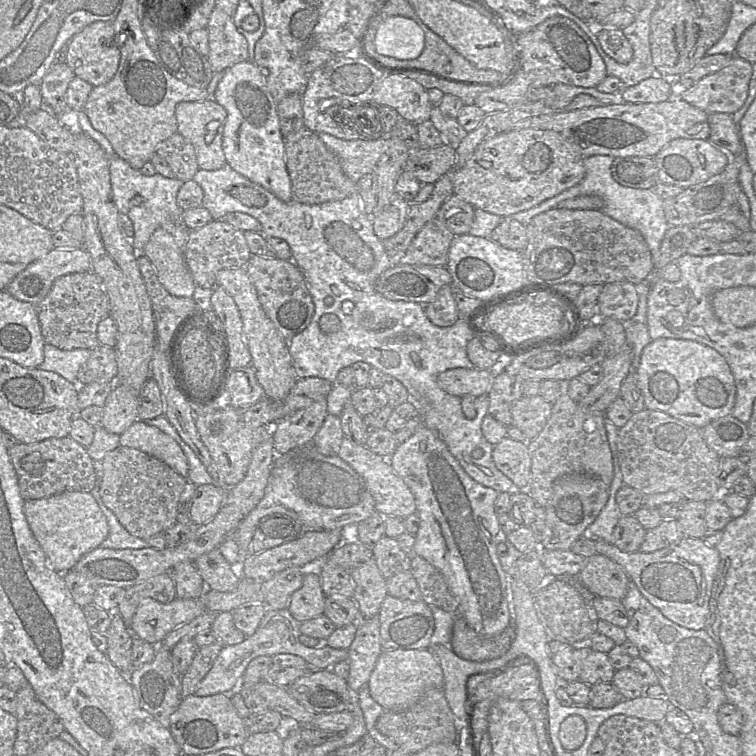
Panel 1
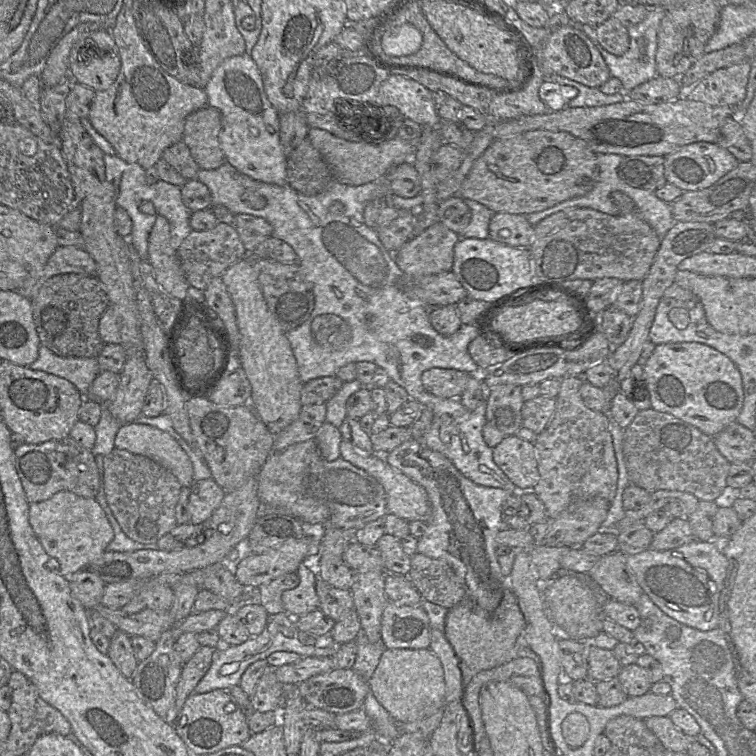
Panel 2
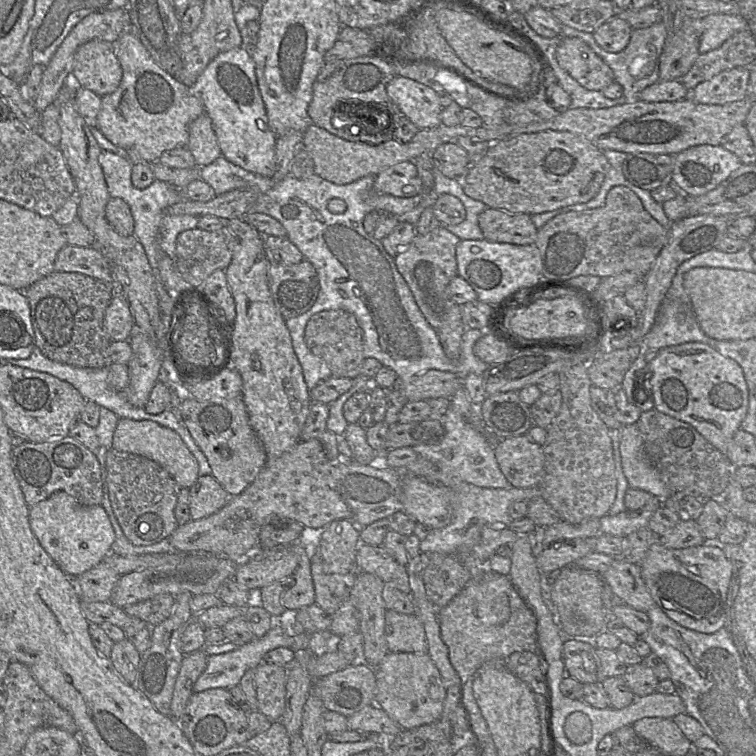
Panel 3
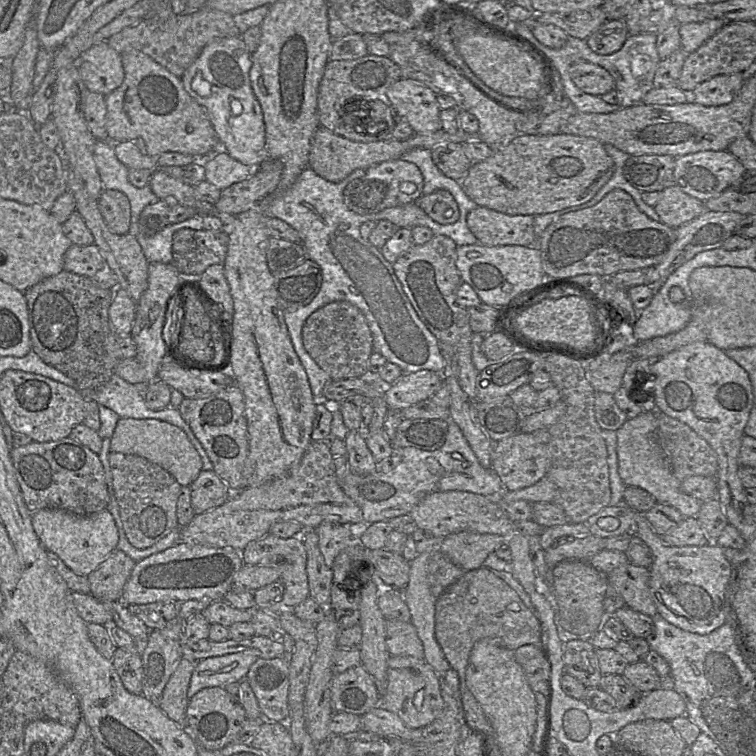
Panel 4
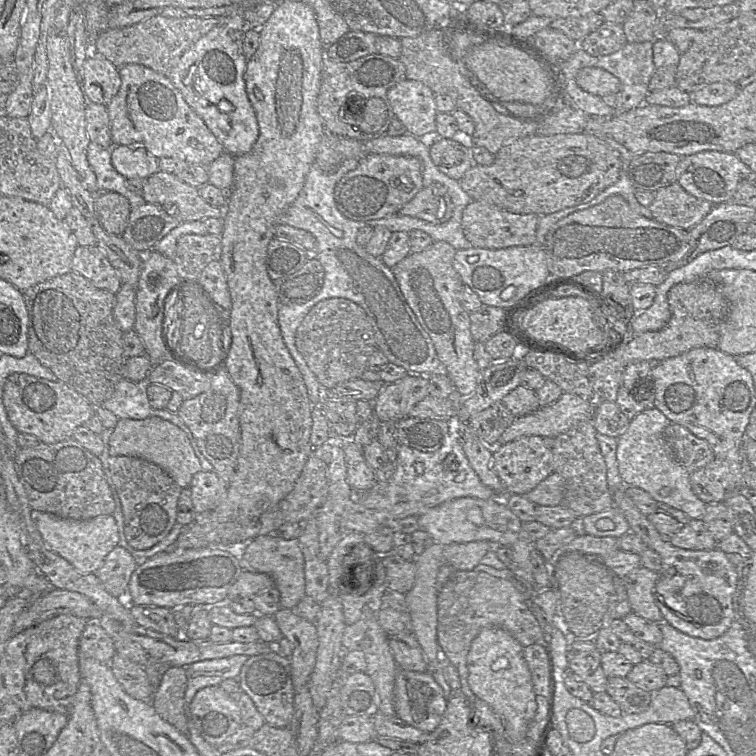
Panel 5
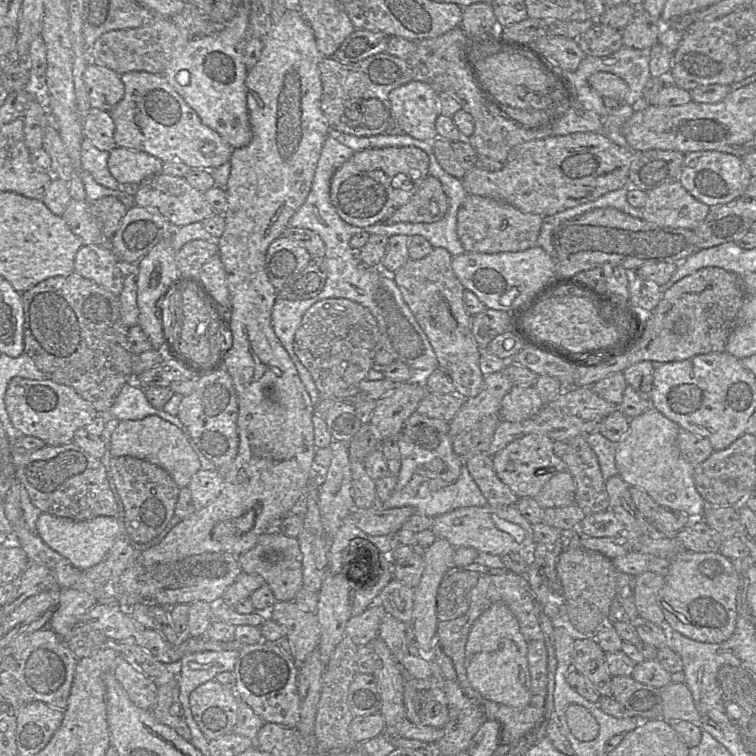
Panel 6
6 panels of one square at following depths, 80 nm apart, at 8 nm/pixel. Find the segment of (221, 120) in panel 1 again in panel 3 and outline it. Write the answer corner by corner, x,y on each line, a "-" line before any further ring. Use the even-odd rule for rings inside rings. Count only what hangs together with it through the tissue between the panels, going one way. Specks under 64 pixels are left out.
203,113
189,126
187,149
197,167
211,164
221,156
221,150
210,117

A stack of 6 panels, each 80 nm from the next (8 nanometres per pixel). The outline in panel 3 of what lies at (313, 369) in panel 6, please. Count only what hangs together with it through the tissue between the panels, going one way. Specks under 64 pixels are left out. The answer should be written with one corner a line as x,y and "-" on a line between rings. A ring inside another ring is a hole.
326,311
310,319
306,330
306,343
313,354
329,366
332,377
354,379
361,375
363,356
363,332
355,317
345,311

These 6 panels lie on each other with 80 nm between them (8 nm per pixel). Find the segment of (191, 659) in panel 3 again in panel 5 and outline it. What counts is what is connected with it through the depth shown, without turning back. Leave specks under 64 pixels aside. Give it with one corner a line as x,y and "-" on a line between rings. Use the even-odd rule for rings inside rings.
170,667
155,690
152,705
165,721
189,737
184,709
187,682
185,667

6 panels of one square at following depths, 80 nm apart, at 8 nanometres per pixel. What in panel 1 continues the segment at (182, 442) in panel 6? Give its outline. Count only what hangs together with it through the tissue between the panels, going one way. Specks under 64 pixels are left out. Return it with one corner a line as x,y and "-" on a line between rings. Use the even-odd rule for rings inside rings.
137,419
121,435
119,445
145,452
188,477
188,460
179,444
155,426

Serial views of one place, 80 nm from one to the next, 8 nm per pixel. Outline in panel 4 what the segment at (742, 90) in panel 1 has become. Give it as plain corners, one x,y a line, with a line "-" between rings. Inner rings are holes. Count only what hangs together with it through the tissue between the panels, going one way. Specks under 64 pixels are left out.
742,74
719,75
704,81
694,89
695,102
703,106
721,106
730,103
740,92

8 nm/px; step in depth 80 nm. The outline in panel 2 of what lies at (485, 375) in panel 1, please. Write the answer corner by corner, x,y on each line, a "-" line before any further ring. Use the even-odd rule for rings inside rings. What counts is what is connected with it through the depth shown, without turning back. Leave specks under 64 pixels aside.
431,368
422,373
421,381
431,394
450,399
459,398
472,377
472,374
455,369

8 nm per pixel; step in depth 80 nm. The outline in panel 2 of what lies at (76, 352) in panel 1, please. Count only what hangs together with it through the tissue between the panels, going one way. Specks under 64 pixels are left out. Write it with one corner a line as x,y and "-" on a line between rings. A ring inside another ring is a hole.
42,345
38,358
29,365
29,368
68,380
85,399
91,399
88,397
90,387
100,373
97,358
61,357

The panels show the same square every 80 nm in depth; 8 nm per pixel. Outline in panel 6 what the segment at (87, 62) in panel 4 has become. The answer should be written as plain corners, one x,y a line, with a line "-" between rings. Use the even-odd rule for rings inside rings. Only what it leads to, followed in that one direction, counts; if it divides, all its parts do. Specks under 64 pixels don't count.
90,61
83,81
92,108
110,112
124,96
124,84
113,70

